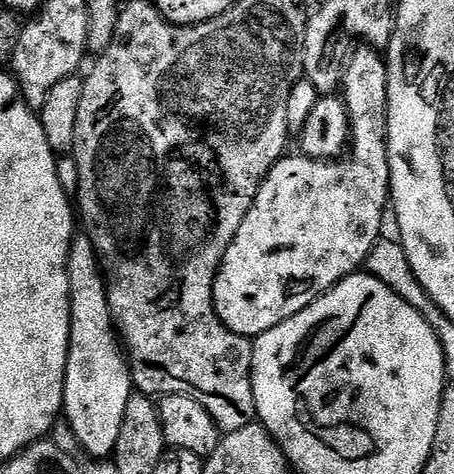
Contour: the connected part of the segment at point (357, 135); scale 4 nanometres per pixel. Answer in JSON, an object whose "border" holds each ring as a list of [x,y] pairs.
{"border":[[[373,48],[361,49],[356,51],[355,54],[353,51],[349,55],[340,87],[341,93],[344,95],[346,109],[351,117],[348,153],[341,160],[323,160],[321,158],[308,158],[305,156],[297,156],[298,158],[284,156],[281,158],[270,169],[268,176],[263,180],[262,187],[258,190],[258,195],[248,212],[248,216],[244,216],[244,224],[240,224],[240,232],[236,232],[232,244],[226,250],[226,255],[222,257],[222,265],[219,266],[218,275],[214,281],[214,310],[218,314],[218,319],[227,328],[232,332],[244,335],[245,338],[253,340],[258,335],[276,328],[276,324],[280,324],[284,320],[296,316],[296,312],[308,308],[318,297],[328,293],[340,280],[344,280],[349,274],[355,273],[365,263],[368,252],[372,252],[372,248],[378,242],[379,238],[383,237],[382,217],[388,214],[388,203],[391,201],[390,157],[386,155],[386,117],[388,116],[386,64],[383,55],[379,51]]]}

